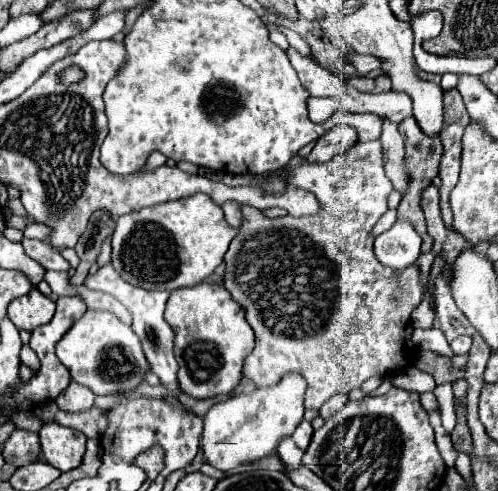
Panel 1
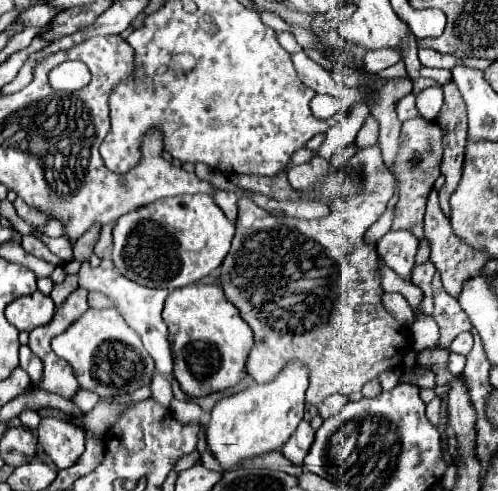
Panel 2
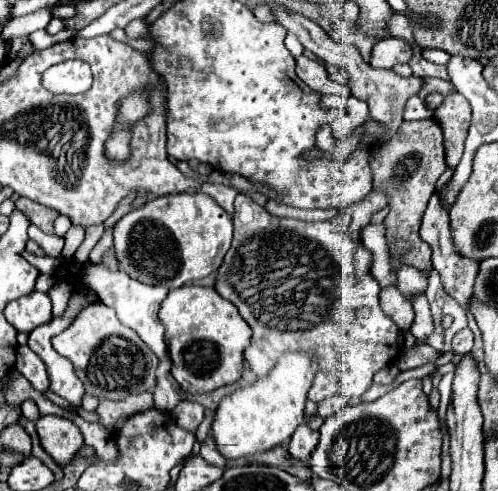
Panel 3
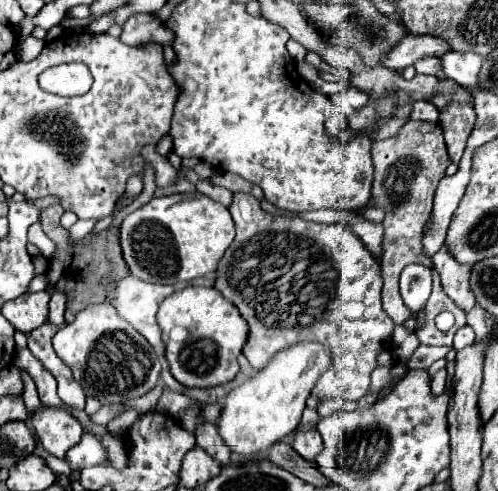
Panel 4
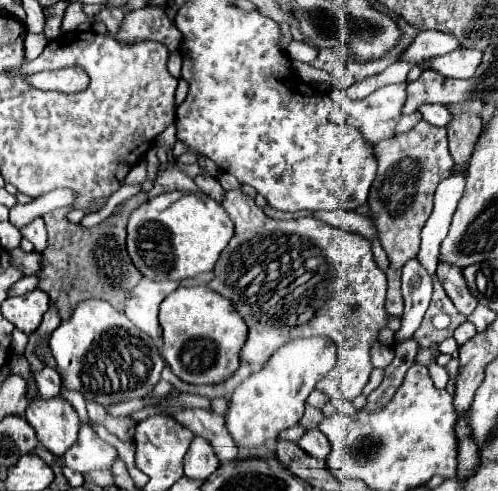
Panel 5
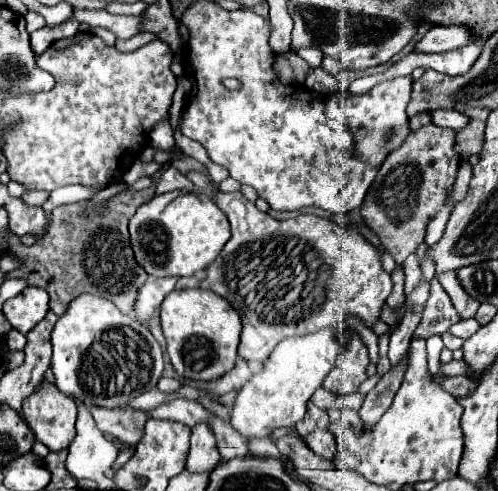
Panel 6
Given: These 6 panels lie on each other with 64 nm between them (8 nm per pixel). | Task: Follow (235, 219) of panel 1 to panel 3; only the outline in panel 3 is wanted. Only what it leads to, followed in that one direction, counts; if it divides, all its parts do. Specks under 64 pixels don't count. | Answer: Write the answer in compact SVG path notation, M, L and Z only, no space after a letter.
M202 184L200 192L210 194L228 214L234 212L234 196L238 194L236 190L232 190L228 186L218 186L218 184Z

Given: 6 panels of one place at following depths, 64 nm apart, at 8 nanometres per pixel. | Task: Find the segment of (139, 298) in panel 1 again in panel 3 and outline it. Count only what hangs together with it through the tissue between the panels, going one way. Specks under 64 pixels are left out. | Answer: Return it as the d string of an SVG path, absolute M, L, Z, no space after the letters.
M88 264L86 270L86 282L92 290L98 292L100 300L116 310L122 324L128 324L132 330L138 332L138 336L148 344L148 348L158 356L158 360L168 360L168 348L164 340L164 326L158 320L158 308L162 300L168 296L168 288L156 288L148 284L140 284L138 280L132 280L126 272L110 272L108 268Z

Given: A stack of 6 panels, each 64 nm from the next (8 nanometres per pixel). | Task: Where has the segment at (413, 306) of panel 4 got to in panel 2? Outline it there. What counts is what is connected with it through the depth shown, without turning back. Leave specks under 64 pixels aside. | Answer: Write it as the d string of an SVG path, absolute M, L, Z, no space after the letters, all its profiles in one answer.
M390 230L380 244L376 244L378 254L384 258L384 262L404 280L410 280L412 268L414 268L414 254L418 248L418 240L406 232L406 230Z

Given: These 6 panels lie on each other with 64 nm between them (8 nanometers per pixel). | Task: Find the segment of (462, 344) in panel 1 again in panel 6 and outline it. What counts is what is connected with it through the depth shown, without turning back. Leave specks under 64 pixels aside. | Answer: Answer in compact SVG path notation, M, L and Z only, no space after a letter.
M468 318L468 320L460 320L452 326L450 334L454 336L460 336L460 338L470 338L474 332L480 330L480 322L476 318Z

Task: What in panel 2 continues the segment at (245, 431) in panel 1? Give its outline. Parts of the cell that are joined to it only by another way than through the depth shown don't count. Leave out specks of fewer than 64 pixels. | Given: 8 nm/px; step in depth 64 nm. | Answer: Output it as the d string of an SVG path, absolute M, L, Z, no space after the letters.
M290 360L272 382L246 388L222 398L206 424L206 442L212 454L228 470L236 462L282 448L304 418L304 394L308 388L308 368L300 360Z

